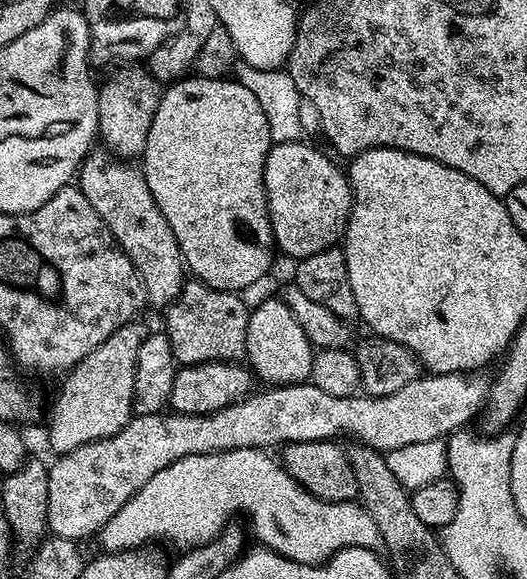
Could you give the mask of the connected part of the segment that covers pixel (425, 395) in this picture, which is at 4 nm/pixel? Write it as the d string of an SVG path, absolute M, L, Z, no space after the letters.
M425 373L390 395L358 393L347 397L331 397L331 393L323 393L312 381L306 381L261 389L265 391L250 393L242 401L208 415L172 412L133 416L119 433L71 450L50 464L46 528L74 541L98 534L155 473L185 456L233 448L273 449L276 443L333 441L336 435L354 435L354 440L382 453L418 441L445 439L452 431L460 432L464 423L471 422L473 414L484 408L491 383L483 376Z

